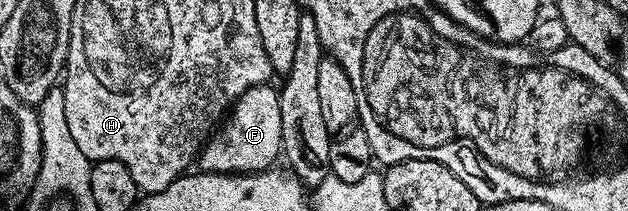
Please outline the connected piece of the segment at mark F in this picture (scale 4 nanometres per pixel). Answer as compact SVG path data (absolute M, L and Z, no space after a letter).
M265 83L250 87L236 100L226 120L204 143L198 158L199 168L203 172L261 173L277 164L282 153L282 111L280 94L270 86Z

